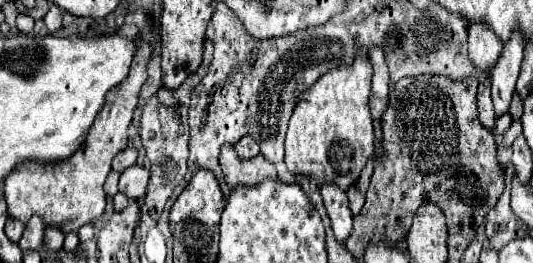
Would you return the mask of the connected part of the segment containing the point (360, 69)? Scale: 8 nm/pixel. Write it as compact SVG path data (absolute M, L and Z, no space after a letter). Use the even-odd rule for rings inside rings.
M358 50L352 64L328 70L314 82L314 86L298 96L286 134L284 160L290 172L314 176L318 186L324 182L336 182L340 188L348 190L356 184L360 170L374 152L374 128L368 106L370 78L370 58Z

